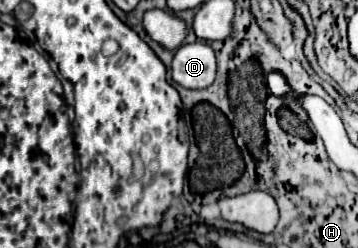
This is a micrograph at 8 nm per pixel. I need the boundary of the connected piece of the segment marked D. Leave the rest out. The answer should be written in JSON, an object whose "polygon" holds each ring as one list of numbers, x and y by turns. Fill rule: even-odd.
{"polygon":[[205,42,183,44,173,56,173,80,183,88,207,88,215,80,215,52]]}

